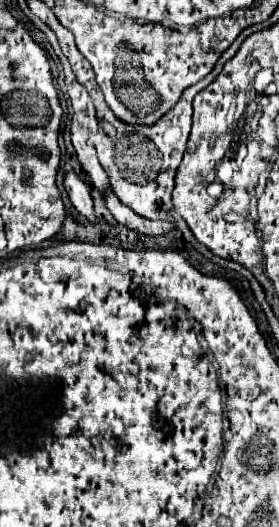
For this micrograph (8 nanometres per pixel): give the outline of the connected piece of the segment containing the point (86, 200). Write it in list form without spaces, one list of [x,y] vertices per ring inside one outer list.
[[[66,171],[66,175],[64,175],[64,187],[66,187],[66,191],[70,195],[70,201],[76,207],[76,211],[80,215],[84,215],[86,219],[90,219],[90,221],[96,223],[94,207],[92,207],[92,197],[90,197],[88,185],[74,171]]]

